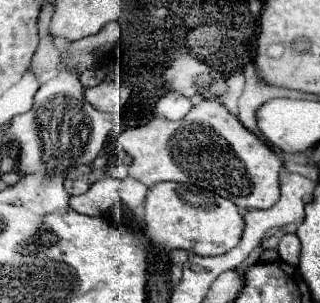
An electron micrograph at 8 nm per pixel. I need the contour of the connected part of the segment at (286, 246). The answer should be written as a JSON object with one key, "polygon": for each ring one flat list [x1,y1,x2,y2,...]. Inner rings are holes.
{"polygon":[[296,235,282,237,282,241,278,245,278,253,280,253,282,261,286,261,292,267,296,267,298,261,300,261,300,239]]}

